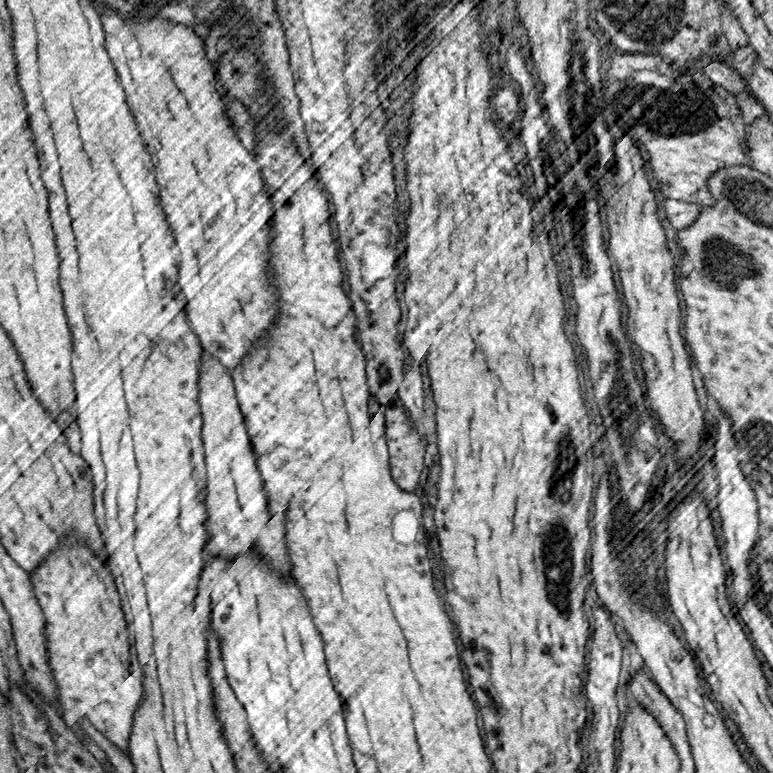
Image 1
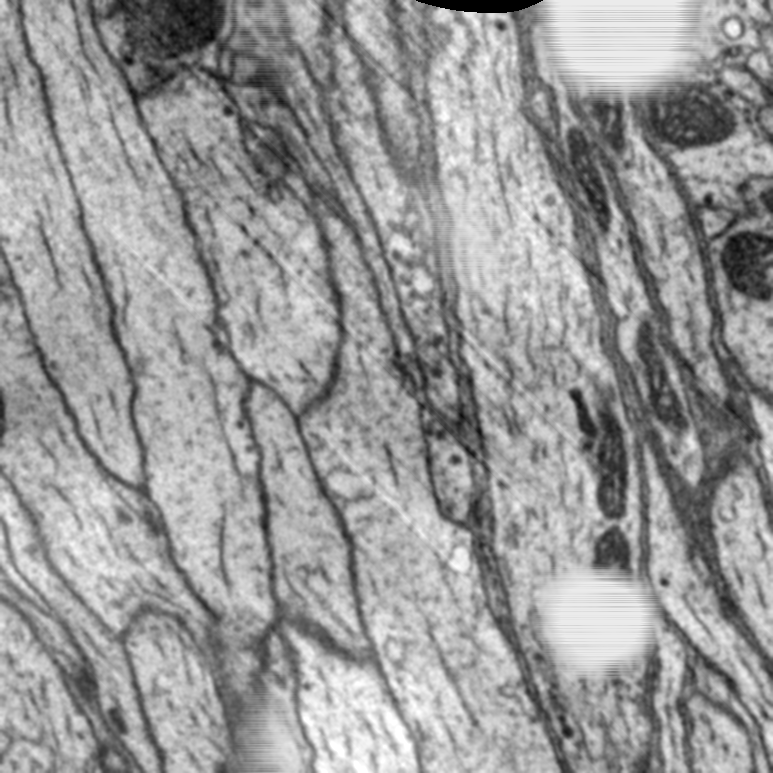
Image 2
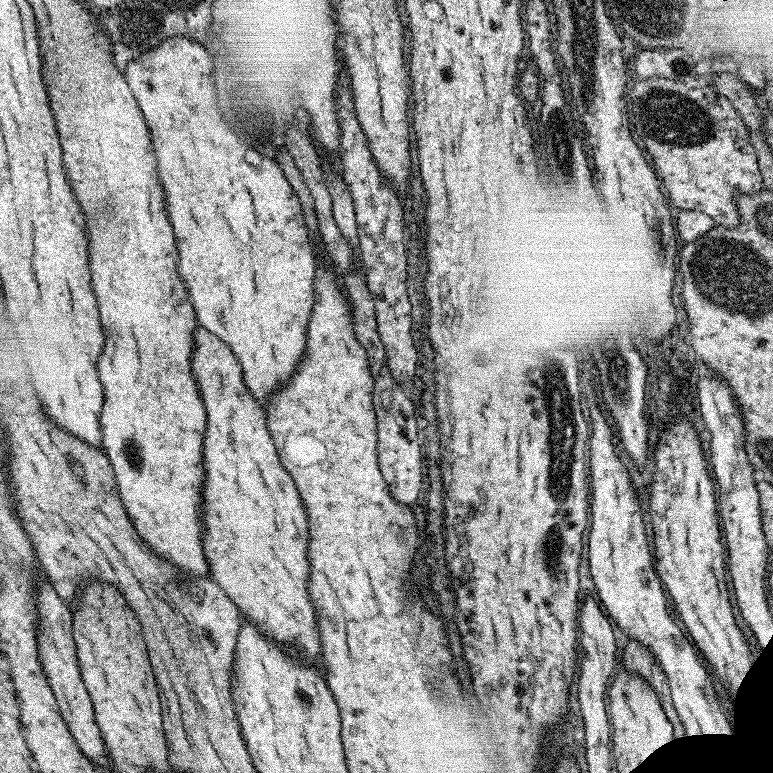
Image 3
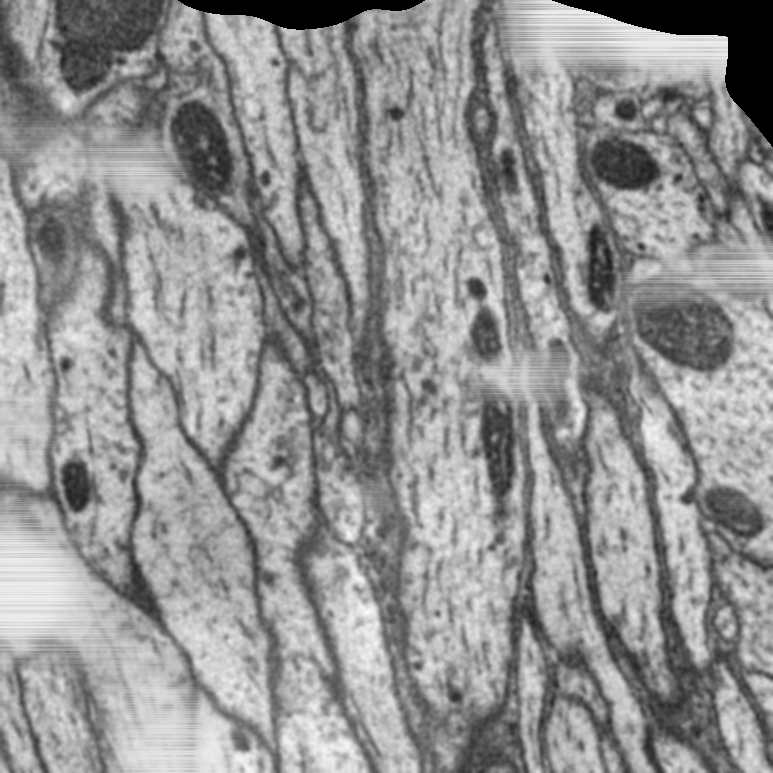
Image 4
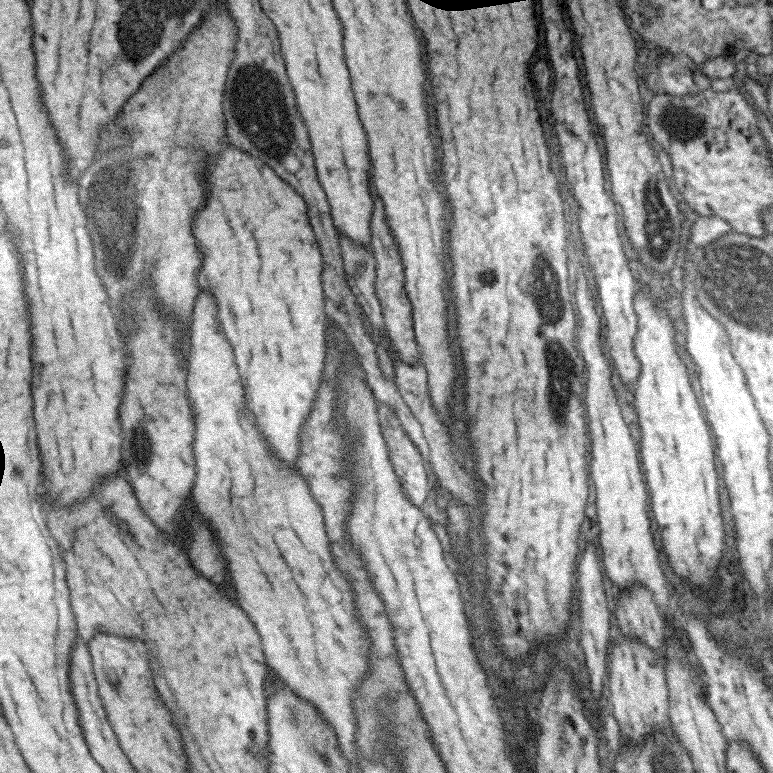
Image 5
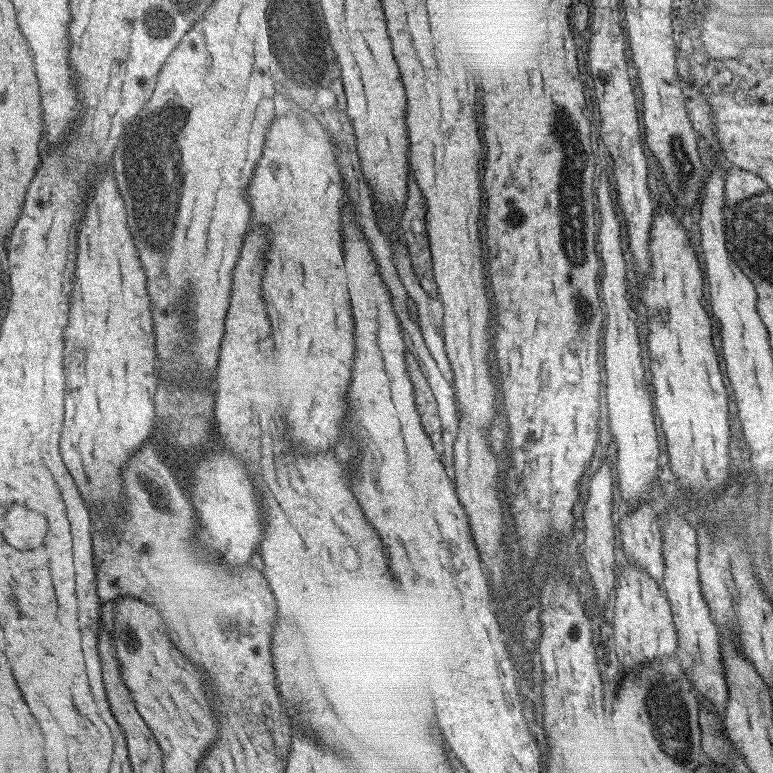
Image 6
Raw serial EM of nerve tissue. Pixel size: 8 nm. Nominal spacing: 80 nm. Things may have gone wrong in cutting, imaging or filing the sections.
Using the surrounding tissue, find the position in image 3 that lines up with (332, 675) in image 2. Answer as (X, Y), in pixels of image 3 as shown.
(261, 640)

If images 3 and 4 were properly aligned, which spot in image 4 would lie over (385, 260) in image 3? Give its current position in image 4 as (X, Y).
(327, 297)

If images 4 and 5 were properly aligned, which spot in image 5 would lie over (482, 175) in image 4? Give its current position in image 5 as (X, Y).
(538, 135)

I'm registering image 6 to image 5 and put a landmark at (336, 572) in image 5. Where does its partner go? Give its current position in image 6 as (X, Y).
(354, 537)

